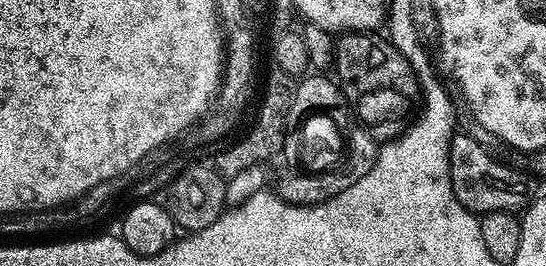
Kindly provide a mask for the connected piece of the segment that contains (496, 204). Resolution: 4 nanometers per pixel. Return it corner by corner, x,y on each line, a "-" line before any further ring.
466,133
453,134
449,139
448,172
452,182
452,197
470,212
519,212
529,202
528,183
512,167
488,156
489,152

